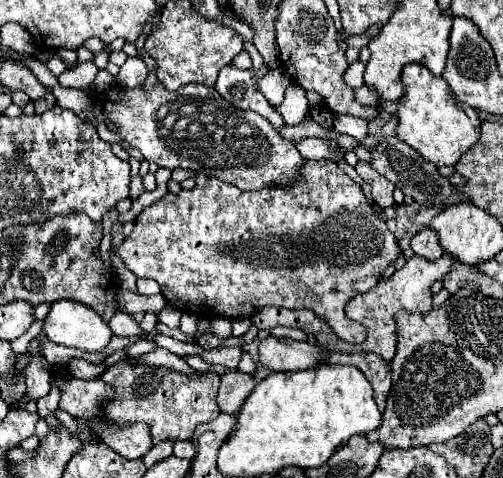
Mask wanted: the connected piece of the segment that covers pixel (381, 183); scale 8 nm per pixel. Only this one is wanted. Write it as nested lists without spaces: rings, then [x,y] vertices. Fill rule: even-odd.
[[[359,160],[357,166],[355,166],[357,174],[371,186],[371,198],[373,202],[379,206],[379,208],[387,208],[387,206],[393,206],[395,200],[393,200],[393,192],[395,192],[395,186],[379,172],[375,172],[367,162]]]

